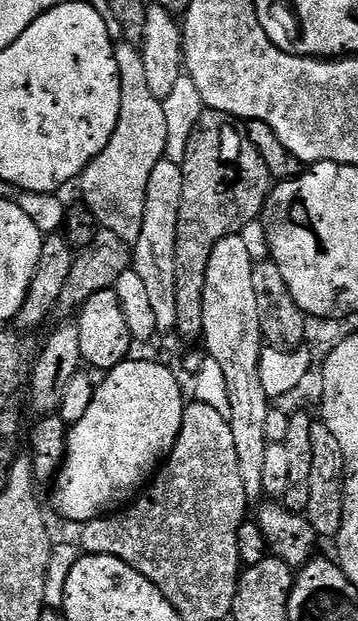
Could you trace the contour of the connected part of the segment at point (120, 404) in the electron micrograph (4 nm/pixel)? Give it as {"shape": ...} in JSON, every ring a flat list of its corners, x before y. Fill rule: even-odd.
{"shape":[[135,359,124,360,106,373,103,381,98,381,93,402,89,402,89,410,85,410,85,416,79,422,70,425,67,454,58,469,59,481,55,484,53,504,54,511,67,520,85,525,130,501,152,479,157,465,170,454,171,447,177,442,185,407,183,388,178,378,166,364,154,359]]}

